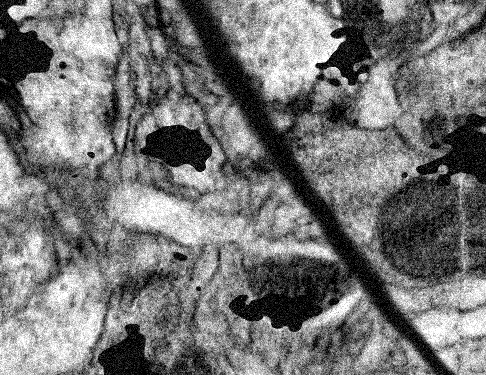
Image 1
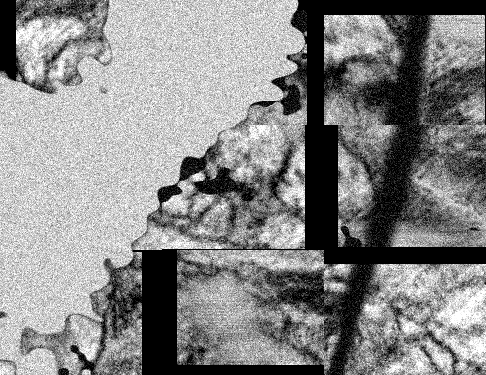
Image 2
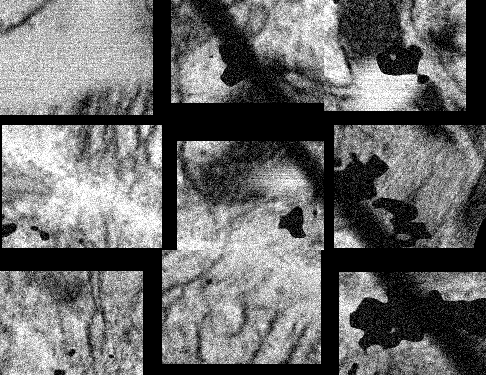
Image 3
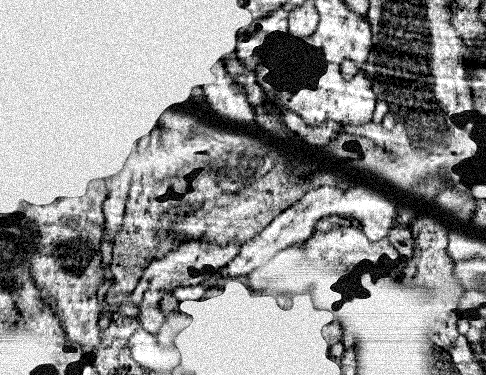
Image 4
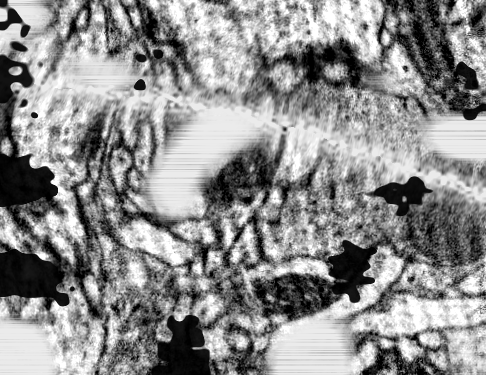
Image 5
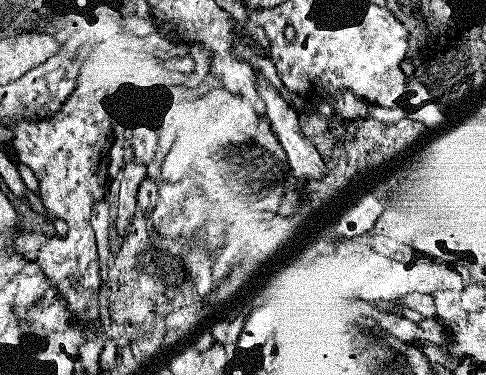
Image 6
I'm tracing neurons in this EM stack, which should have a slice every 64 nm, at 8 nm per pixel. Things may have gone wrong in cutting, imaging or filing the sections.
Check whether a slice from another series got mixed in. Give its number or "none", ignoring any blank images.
none

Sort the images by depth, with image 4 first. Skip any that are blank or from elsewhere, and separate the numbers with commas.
4, 3, 6, 5, 1, 2

